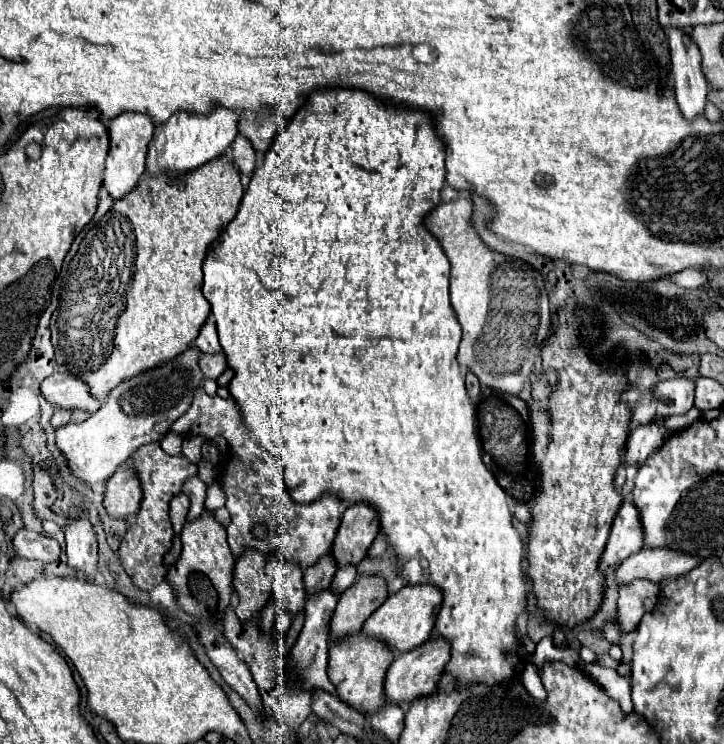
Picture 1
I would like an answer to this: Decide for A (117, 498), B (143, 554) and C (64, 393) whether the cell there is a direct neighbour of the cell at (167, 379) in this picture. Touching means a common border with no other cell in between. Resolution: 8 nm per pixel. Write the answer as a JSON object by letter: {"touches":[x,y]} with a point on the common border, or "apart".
{"A":{"touches":[116,469]},"B":{"touches":[143,445]},"C":{"touches":[98,408]}}

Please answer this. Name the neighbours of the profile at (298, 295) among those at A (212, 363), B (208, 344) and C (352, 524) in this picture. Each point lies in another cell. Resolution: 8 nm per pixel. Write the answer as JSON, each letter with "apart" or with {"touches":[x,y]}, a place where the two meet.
{"A":{"touches":[226,357]},"B":{"touches":[217,331]},"C":{"touches":[370,505]}}

